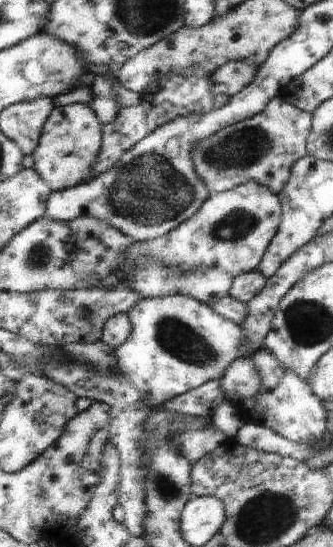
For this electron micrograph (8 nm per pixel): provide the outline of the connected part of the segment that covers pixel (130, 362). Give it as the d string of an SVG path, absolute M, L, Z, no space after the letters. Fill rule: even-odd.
M168 295L163 297L149 297L141 300L128 314L133 330L129 339L113 349L111 354L115 360L115 368L118 372L119 382L131 382L137 390L147 394L147 404L157 409L163 404L185 392L198 388L211 380L219 379L226 368L238 357L250 357L253 350L249 352L245 346L245 336L237 324L231 320L225 320L221 314L217 314L211 306L195 300L195 298L184 295Z

